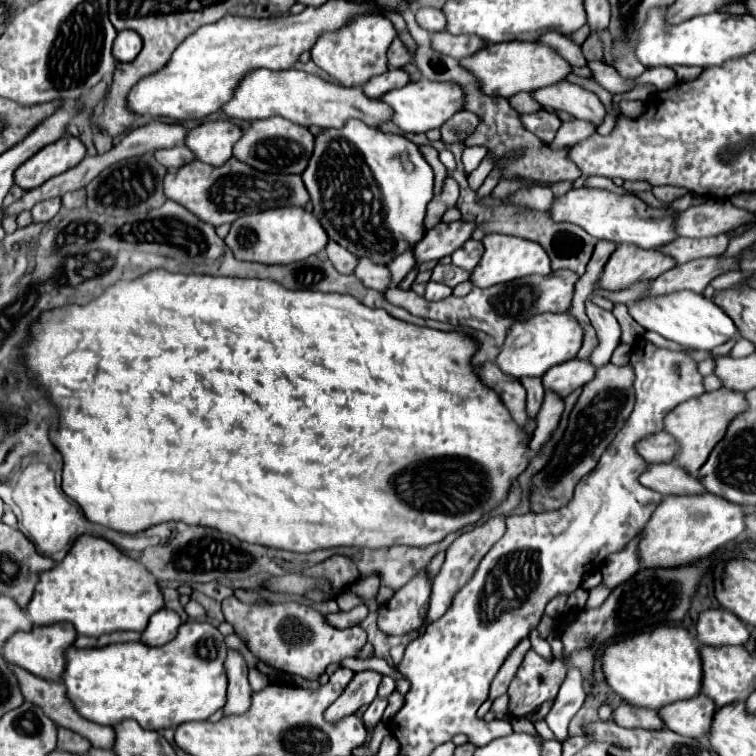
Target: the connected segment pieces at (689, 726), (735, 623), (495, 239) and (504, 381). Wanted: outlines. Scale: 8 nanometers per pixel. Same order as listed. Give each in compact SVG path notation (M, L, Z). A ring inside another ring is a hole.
M705 694L695 696L695 700L679 700L679 704L667 704L667 708L659 708L659 718L663 720L665 728L691 738L701 738L709 732L713 714L715 714L715 704Z
M725 608L703 610L697 618L695 632L695 640L707 646L733 646L749 640L745 624Z
M487 234L483 238L483 246L485 246L485 252L469 278L473 286L489 288L489 286L509 282L515 278L523 278L529 274L549 274L551 272L549 256L537 242L515 238L515 236L503 236L503 234Z
M483 364L483 378L481 378L489 388L493 388L503 404L509 408L513 420L523 428L529 420L527 410L525 410L525 388L521 386L521 382L513 376L507 376L503 372L499 372L497 364Z

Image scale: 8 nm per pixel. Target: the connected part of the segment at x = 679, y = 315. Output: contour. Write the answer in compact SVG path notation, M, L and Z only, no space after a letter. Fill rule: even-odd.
M687 290L671 292L671 296L647 296L647 300L635 300L633 304L629 304L629 314L645 330L653 330L667 340L697 350L713 350L715 346L731 340L737 334L735 324L719 306L715 306L703 294Z

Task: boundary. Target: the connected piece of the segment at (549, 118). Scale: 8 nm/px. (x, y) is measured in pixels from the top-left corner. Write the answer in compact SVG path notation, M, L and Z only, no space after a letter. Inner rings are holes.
M539 110L535 114L523 114L521 122L527 130L531 130L535 136L543 138L545 142L551 142L555 138L555 132L559 126L557 114L547 112L547 110Z

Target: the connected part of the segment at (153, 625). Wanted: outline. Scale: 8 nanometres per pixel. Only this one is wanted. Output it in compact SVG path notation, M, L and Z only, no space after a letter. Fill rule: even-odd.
M163 608L151 616L149 626L141 634L141 642L147 646L163 646L171 642L171 638L177 634L179 624L181 624L179 614L169 608Z

